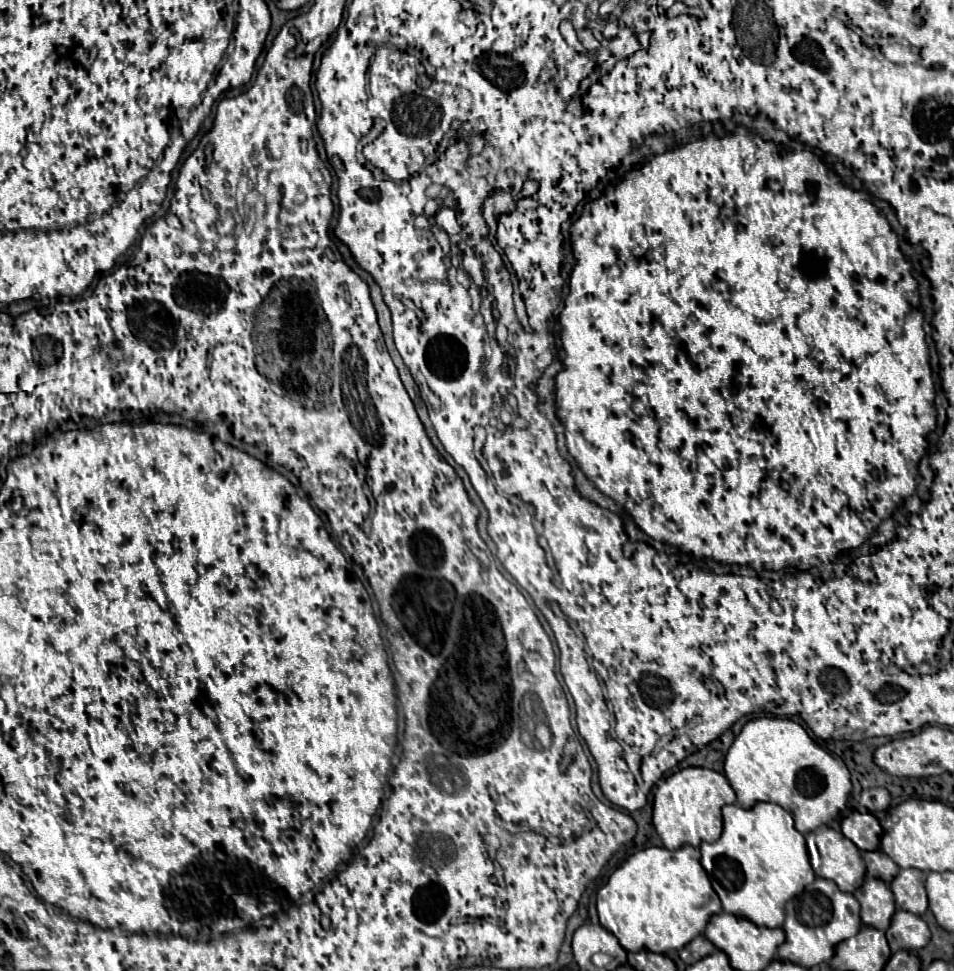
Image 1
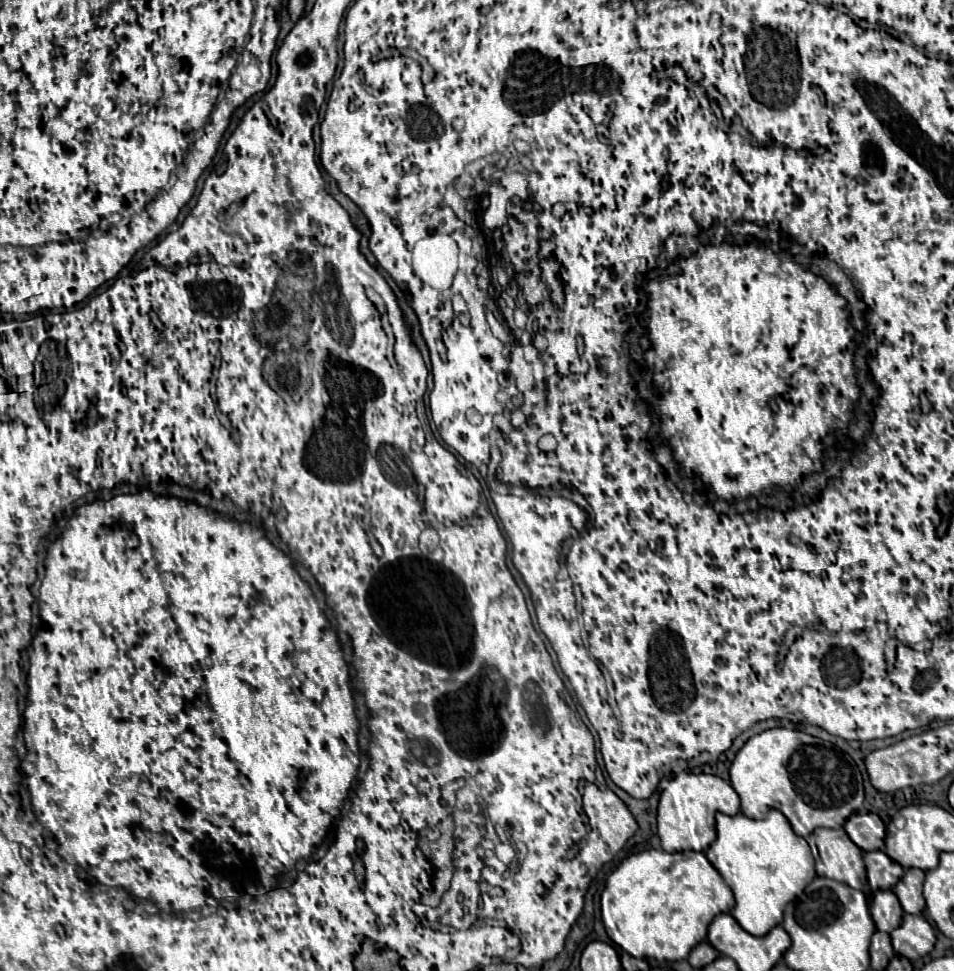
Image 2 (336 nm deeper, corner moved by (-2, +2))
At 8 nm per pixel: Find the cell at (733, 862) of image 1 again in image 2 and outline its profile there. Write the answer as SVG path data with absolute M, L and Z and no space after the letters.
M771 811L769 817L765 817L761 821L749 819L743 813L733 815L733 817L717 813L715 815L715 825L717 825L717 839L705 851L705 857L719 871L719 875L723 877L723 881L731 887L731 891L735 895L733 917L737 919L737 923L747 933L761 937L761 935L769 933L769 929L781 925L785 905L789 901L793 901L797 895L801 895L805 885L809 885L809 881L813 881L815 863L813 863L811 849L809 849L809 845L807 845L807 841L803 837L793 833L787 817L781 811Z

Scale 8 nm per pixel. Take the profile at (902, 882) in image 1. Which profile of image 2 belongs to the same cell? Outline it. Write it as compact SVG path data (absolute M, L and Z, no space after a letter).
M905 869L905 875L893 887L893 891L897 893L897 897L899 897L901 907L903 907L905 913L919 915L925 909L923 879L925 879L925 873L921 869Z

